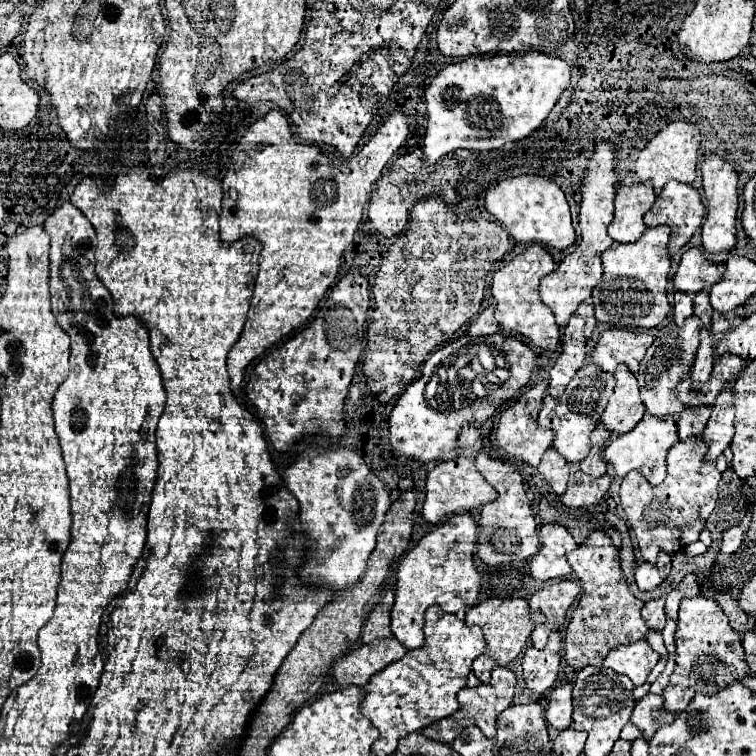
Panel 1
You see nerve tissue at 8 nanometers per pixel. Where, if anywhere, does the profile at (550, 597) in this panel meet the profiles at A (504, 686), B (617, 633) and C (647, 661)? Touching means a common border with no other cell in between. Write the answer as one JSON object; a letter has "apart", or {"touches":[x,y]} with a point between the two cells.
{"A":"apart","B":{"touches":[578,594]},"C":"apart"}

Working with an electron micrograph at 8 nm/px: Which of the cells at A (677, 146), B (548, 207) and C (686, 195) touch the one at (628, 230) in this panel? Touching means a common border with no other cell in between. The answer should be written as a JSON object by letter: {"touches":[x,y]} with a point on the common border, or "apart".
{"A":{"touches":[650,183]},"B":"apart","C":{"touches":[647,211]}}

